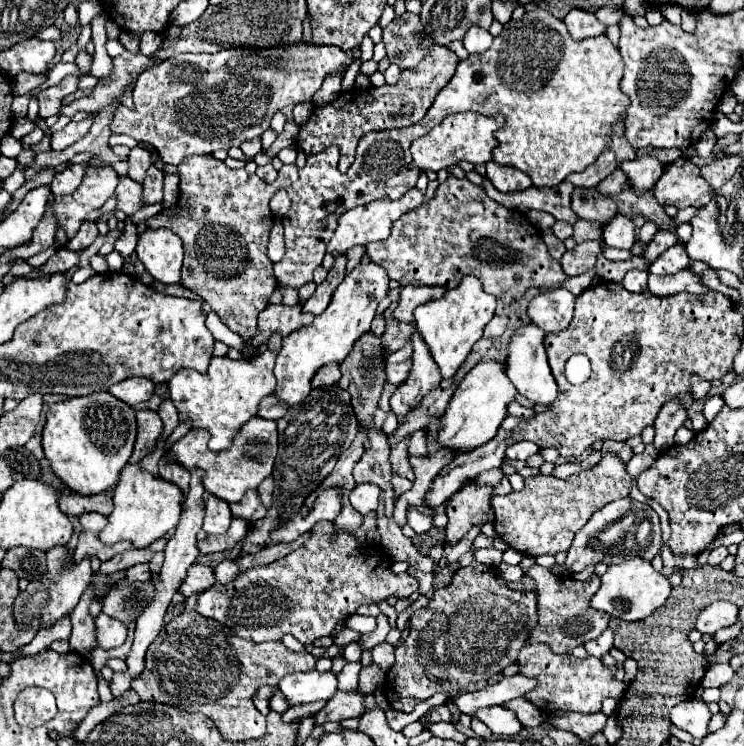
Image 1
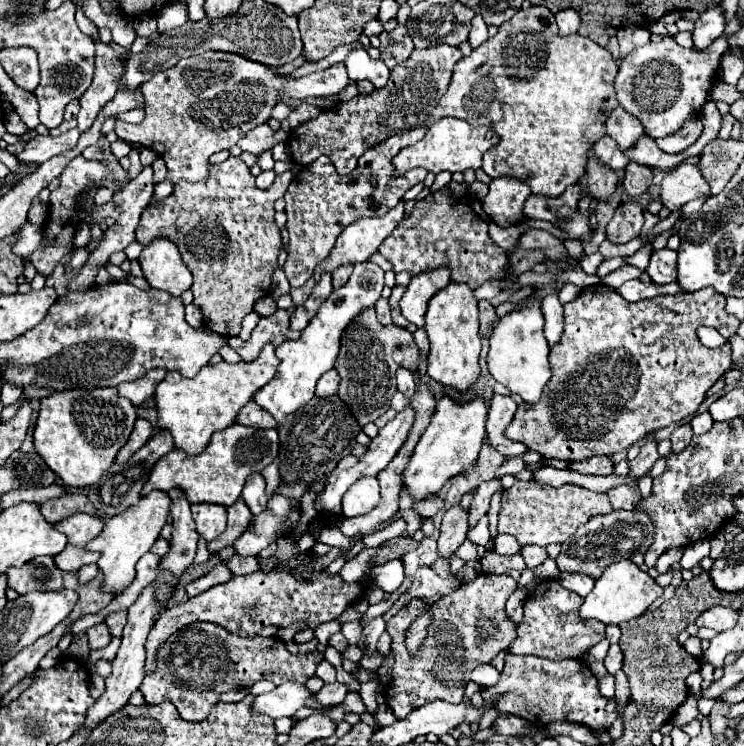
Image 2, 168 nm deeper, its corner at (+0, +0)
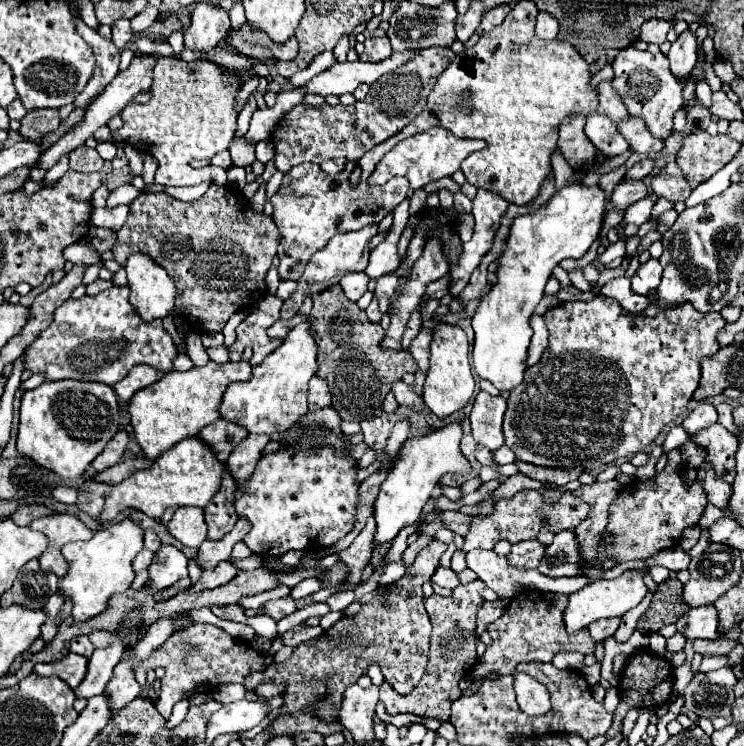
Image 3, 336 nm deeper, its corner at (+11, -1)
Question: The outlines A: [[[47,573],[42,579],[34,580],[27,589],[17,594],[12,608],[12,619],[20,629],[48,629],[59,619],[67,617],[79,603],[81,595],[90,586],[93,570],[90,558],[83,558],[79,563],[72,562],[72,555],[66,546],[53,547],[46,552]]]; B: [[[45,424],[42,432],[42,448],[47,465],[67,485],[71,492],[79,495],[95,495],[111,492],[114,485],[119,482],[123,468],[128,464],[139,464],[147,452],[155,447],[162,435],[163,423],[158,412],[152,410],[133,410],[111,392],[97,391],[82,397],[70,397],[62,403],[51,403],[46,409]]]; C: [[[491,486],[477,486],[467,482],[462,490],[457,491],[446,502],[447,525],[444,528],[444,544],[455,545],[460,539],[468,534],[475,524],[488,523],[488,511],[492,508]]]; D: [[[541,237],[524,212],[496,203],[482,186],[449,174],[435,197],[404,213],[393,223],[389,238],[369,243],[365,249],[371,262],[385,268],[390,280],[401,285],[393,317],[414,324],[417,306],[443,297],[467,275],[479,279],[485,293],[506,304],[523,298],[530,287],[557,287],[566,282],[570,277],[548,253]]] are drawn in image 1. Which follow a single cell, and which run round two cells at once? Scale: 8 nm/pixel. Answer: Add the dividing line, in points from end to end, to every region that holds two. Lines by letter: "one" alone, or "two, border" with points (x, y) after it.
A: one
B: two, border (136, 412), (136, 433), (128, 463)
C: one
D: two, border (401, 287), (407, 284), (438, 284), (447, 289)

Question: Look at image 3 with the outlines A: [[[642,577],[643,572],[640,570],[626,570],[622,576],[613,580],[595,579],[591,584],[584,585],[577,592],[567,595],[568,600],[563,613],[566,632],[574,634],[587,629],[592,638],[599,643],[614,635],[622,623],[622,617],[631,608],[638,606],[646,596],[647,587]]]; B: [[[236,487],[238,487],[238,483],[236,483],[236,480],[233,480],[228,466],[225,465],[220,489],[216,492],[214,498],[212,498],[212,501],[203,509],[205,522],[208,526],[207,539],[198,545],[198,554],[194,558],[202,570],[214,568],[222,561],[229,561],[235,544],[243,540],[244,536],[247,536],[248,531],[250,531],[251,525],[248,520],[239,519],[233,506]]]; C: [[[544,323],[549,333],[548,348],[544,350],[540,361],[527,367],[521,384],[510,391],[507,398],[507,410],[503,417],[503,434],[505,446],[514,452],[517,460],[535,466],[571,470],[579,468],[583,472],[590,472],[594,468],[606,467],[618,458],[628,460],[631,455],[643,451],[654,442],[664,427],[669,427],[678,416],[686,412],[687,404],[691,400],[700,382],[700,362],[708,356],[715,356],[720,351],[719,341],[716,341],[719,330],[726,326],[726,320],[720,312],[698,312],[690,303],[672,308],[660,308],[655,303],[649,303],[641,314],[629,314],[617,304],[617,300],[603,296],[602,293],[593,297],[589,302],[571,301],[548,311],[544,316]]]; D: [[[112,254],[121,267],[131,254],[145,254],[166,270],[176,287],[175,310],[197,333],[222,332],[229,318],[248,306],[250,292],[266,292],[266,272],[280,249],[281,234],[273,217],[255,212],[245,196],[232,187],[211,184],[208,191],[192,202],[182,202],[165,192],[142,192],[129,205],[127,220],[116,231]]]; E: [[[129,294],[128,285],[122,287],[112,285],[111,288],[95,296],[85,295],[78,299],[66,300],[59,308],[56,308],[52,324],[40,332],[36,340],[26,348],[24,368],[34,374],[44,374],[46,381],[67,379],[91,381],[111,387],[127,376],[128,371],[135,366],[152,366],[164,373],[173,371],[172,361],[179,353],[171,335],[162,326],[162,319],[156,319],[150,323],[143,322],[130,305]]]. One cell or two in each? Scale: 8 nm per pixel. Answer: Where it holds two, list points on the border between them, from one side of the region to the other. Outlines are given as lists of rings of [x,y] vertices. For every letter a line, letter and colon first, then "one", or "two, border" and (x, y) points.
A: two, border (621, 617), (615, 616), (598, 619), (586, 628)
B: two, border (238, 518), (235, 524), (221, 537), (213, 540), (207, 539)
C: one
D: one
E: one

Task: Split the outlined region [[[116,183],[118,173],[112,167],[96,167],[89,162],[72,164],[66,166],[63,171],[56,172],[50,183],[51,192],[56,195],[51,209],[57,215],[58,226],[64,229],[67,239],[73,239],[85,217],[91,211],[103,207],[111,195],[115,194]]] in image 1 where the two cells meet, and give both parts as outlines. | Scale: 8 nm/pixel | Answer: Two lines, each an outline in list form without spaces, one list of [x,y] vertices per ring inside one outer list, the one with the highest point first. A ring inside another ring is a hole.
[[[76,163],[66,166],[63,171],[56,172],[54,179],[50,183],[51,192],[56,196],[73,193],[81,184],[85,170],[89,167],[87,163]]]
[[[89,164],[81,184],[73,193],[55,196],[51,209],[57,215],[59,227],[64,229],[67,239],[79,231],[85,217],[103,207],[103,204],[115,194],[118,173],[112,167],[96,167]]]

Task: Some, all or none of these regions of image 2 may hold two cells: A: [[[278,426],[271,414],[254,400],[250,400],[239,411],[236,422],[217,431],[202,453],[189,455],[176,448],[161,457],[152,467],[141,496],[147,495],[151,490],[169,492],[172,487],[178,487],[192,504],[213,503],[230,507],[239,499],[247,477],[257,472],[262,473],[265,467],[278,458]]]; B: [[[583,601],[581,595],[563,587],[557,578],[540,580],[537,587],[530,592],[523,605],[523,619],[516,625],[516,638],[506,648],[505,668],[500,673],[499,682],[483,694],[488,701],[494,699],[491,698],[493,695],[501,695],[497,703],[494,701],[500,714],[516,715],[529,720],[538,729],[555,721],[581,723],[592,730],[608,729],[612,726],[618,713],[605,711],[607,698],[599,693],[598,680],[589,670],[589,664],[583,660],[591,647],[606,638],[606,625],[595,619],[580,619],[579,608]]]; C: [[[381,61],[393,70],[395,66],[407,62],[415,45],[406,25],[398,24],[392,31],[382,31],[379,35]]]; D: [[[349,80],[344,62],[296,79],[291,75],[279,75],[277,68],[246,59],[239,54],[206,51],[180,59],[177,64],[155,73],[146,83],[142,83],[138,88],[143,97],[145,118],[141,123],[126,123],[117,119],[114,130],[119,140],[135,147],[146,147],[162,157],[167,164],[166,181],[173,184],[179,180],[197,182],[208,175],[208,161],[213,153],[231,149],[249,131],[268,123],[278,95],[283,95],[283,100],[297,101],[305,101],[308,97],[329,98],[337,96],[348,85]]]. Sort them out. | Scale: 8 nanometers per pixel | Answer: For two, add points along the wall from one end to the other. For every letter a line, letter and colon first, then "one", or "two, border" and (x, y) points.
A: two, border (236, 422), (243, 425), (274, 427), (276, 429)
B: two, border (507, 652), (535, 654), (551, 660), (561, 660), (563, 658), (582, 659)
C: one
D: one

